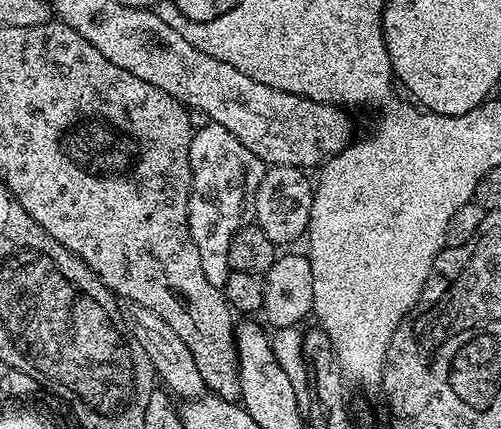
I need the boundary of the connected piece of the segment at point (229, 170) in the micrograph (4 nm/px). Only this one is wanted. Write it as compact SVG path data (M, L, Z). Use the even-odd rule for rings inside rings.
M210 123L194 131L189 143L189 233L199 250L203 274L211 286L224 289L230 274L227 250L231 238L254 219L255 194L266 165L223 126Z

